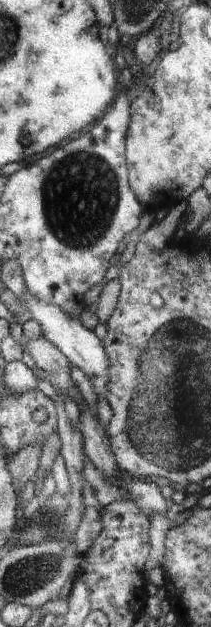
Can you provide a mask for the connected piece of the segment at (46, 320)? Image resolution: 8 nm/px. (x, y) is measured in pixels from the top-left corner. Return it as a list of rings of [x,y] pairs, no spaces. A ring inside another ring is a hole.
[[[27,291],[22,297],[27,301],[27,307],[29,307],[32,319],[35,319],[41,325],[42,335],[53,343],[55,347],[58,347],[59,351],[69,359],[72,365],[79,367],[91,379],[91,383],[94,385],[94,393],[100,399],[106,399],[109,372],[107,352],[103,347],[102,340],[97,337],[94,331],[83,327],[79,319],[72,318],[69,313],[63,311],[59,305],[39,301],[37,297],[33,297]]]

